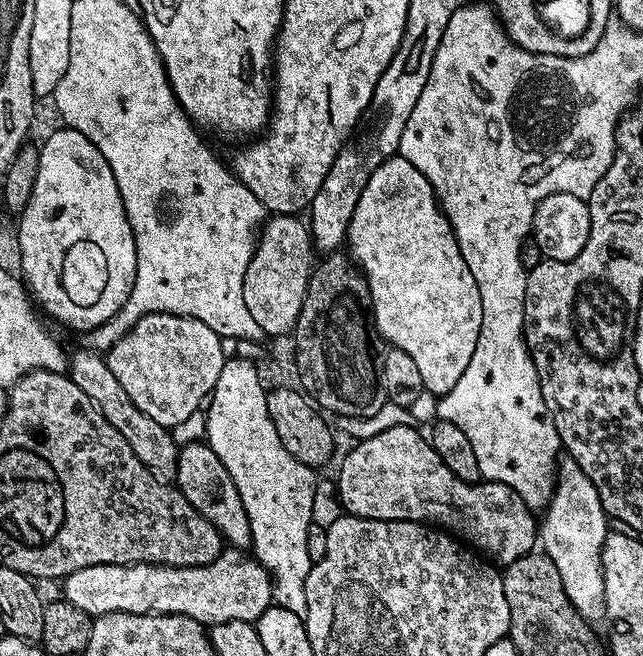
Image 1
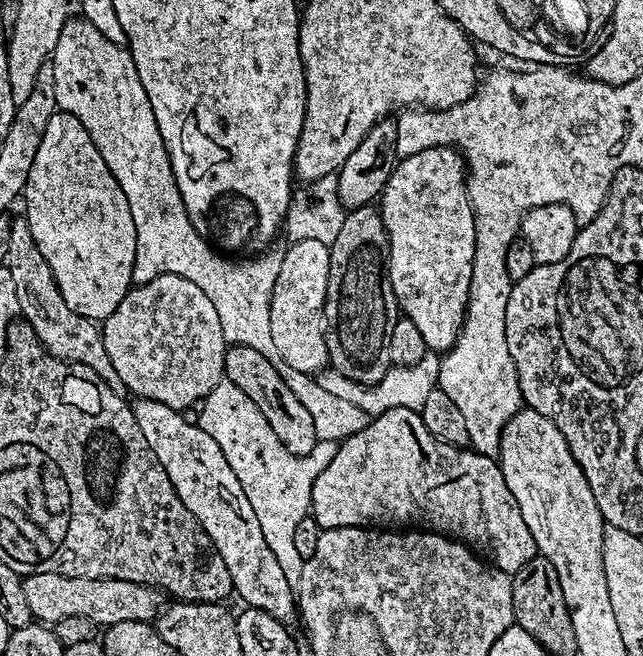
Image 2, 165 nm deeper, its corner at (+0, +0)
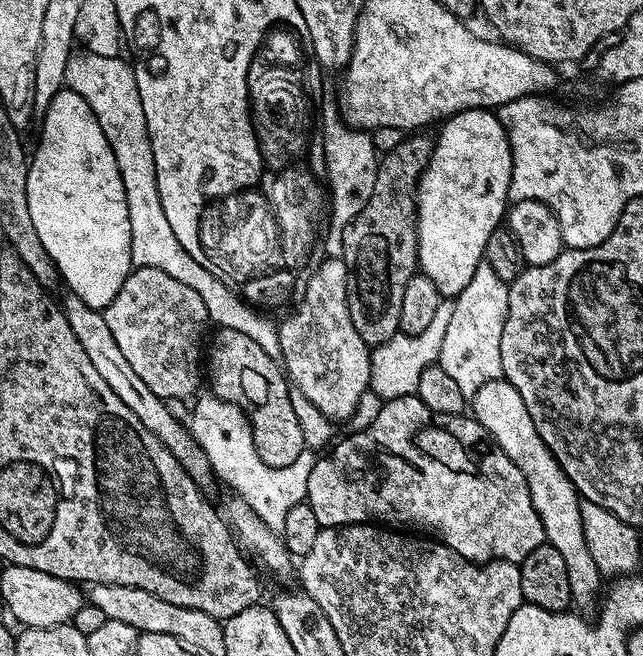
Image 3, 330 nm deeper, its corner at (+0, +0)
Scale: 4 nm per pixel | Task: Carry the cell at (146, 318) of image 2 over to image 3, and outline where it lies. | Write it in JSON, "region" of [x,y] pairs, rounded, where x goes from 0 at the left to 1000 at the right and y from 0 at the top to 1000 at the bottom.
{"region":[[[207,407],[190,442],[184,442],[177,460],[160,477],[196,552],[250,610],[278,613],[289,601],[313,596],[314,544],[327,489],[320,460],[295,436],[252,412]]]}

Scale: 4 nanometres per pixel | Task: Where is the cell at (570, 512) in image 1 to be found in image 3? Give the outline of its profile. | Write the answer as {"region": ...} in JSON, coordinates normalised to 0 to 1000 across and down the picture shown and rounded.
{"region":[[[782,576],[756,582],[756,588],[745,591],[731,605],[731,628],[759,659],[765,675],[784,688],[787,698],[793,698],[793,704],[799,704],[806,716],[812,716],[818,741],[824,747],[824,765],[830,768],[830,777],[837,780],[837,790],[846,803],[848,825],[858,829],[862,838],[868,838],[868,845],[874,845],[874,852],[880,857],[891,922],[897,928],[914,927],[921,919],[925,922],[935,907],[936,877],[918,846],[907,813],[904,758],[871,706],[865,703],[865,695],[849,680],[849,674],[837,668],[837,655],[830,655],[830,637],[824,637],[824,625],[818,625],[812,601],[806,601],[806,595],[799,595],[792,579]]]}

